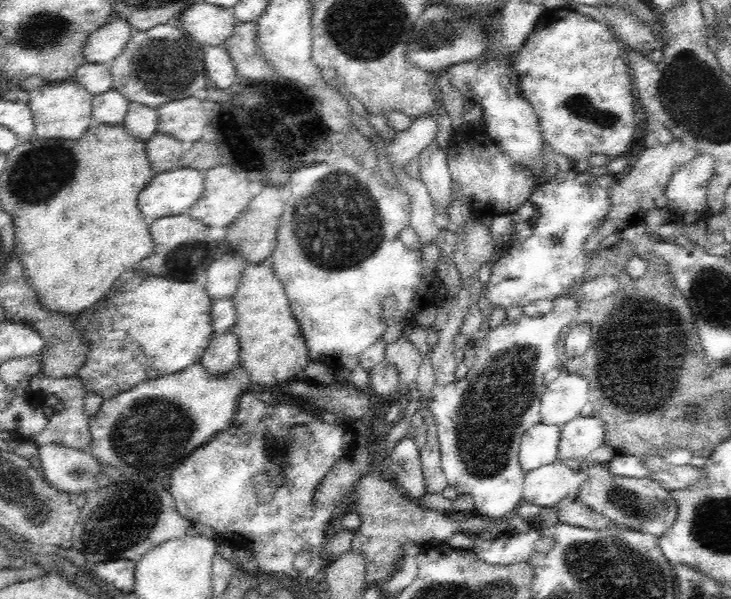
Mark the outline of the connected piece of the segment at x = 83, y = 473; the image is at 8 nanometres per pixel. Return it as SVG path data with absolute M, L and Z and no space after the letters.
M48 443L38 448L39 458L42 463L43 477L48 484L67 494L86 494L89 490L99 489L99 472L101 462L92 455L90 445L84 448L72 448L58 443Z

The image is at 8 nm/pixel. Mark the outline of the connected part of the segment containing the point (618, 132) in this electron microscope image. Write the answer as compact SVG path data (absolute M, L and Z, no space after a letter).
M570 8L570 13L564 14L563 18L556 20L542 20L540 26L536 24L534 32L525 40L522 50L514 54L514 65L518 71L520 89L524 97L532 103L532 108L536 111L536 116L539 118L539 127L541 135L545 143L550 144L550 150L556 155L562 154L574 162L586 159L590 154L606 154L606 156L619 156L628 150L628 146L632 146L632 142L636 142L636 94L631 92L632 79L634 78L632 69L625 60L625 53L622 52L622 43L613 36L612 29L604 24L604 21L596 21L596 18L591 18L574 11Z

